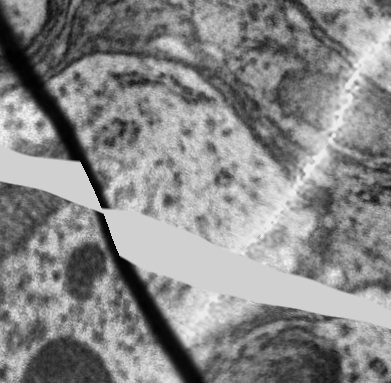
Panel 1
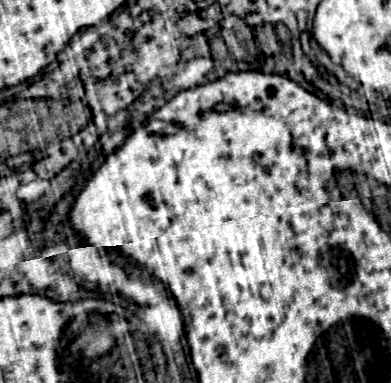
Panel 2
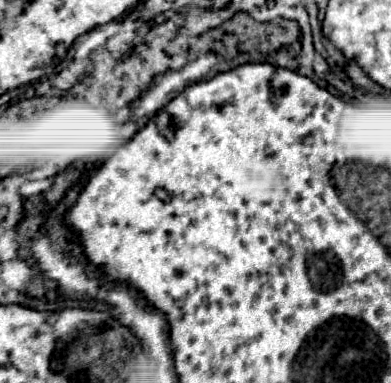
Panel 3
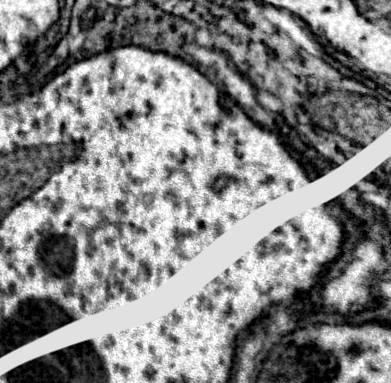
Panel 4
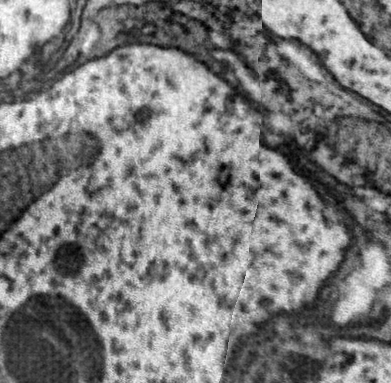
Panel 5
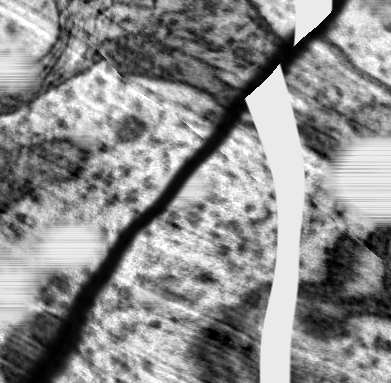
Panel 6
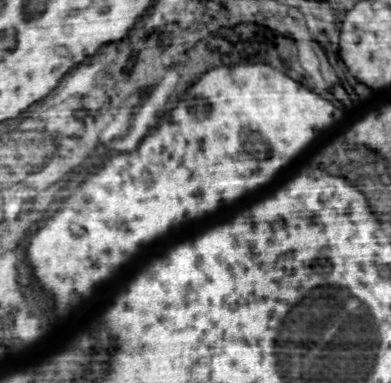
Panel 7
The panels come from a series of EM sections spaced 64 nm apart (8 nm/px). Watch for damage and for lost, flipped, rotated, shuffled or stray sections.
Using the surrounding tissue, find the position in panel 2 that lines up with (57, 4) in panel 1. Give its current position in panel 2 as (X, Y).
(309, 23)

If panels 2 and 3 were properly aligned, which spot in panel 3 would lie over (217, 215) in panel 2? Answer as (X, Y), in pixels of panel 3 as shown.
(230, 211)

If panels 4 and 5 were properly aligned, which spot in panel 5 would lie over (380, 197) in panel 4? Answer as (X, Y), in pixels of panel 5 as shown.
(373, 201)

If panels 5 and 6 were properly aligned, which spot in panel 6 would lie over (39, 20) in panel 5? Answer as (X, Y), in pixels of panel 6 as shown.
(34, 37)

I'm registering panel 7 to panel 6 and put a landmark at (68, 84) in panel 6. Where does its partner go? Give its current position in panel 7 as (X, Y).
(322, 103)

